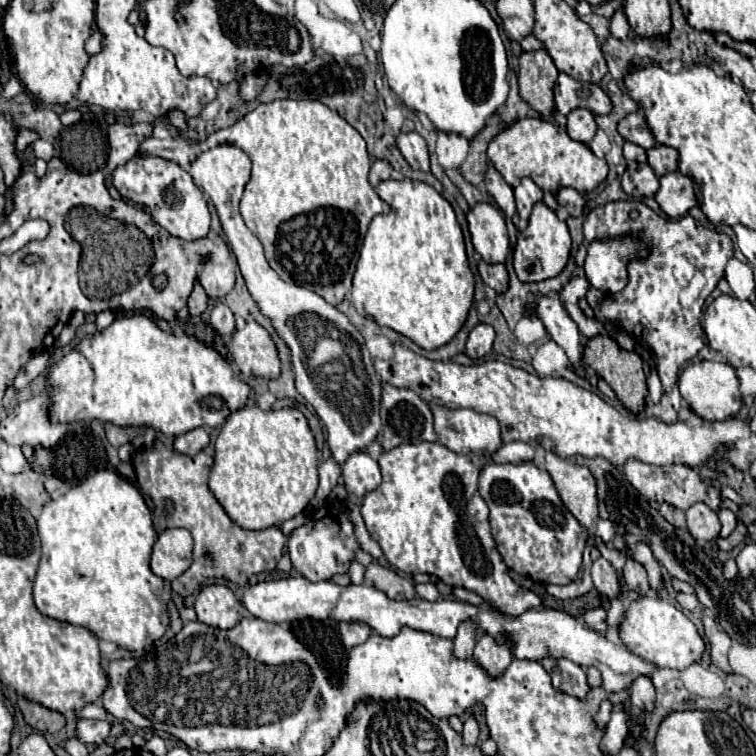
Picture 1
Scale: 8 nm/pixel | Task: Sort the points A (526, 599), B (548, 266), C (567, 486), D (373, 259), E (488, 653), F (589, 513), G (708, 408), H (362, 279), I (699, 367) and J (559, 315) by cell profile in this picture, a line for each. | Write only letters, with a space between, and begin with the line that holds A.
A
B
C F
D H
E
G I
J

